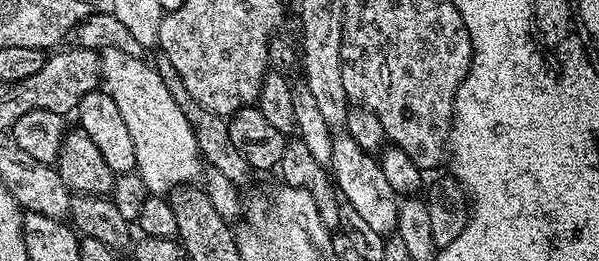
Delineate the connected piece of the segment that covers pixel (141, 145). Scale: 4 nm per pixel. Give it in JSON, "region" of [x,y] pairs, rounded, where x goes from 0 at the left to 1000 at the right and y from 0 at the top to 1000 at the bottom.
{"region":[[[175,180],[167,195],[167,280],[172,345],[190,372],[190,402],[204,433],[210,464],[210,494],[217,494],[217,529],[224,536],[224,602],[227,605],[225,667],[237,678],[249,747],[279,751],[297,716],[326,705],[336,682],[337,605],[324,494],[311,456],[290,372],[284,364],[277,322],[252,238],[239,241],[234,211],[204,203],[204,188]]]}

